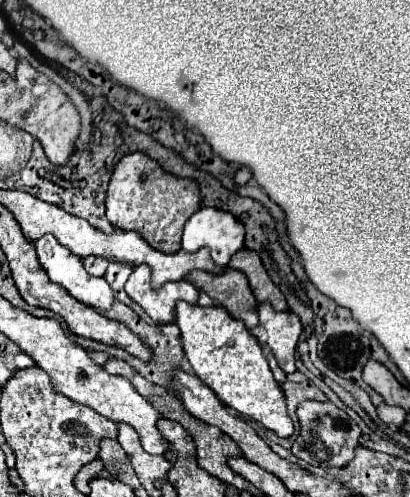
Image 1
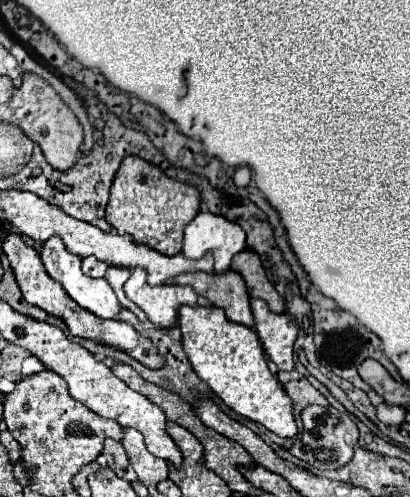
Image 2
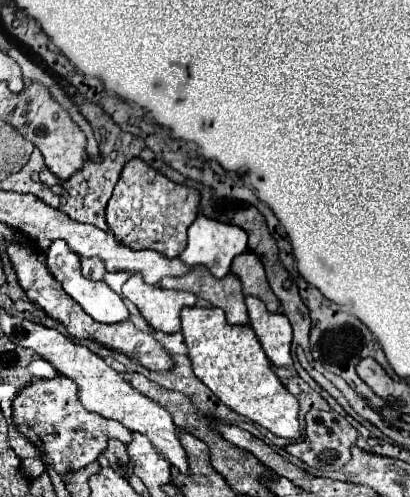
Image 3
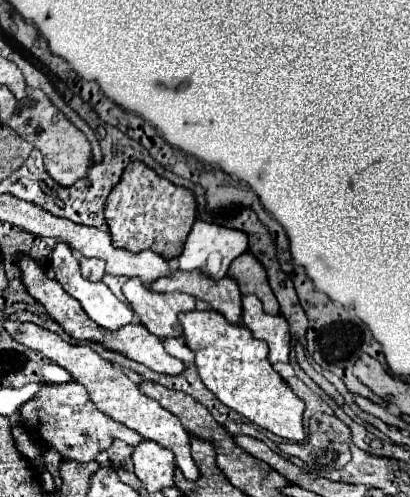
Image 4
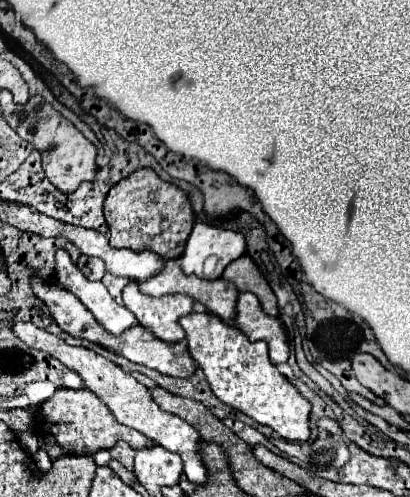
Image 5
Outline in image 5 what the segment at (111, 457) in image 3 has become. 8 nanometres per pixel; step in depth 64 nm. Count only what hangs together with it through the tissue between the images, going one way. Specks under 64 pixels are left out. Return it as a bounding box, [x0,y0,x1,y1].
[110,442,134,470]

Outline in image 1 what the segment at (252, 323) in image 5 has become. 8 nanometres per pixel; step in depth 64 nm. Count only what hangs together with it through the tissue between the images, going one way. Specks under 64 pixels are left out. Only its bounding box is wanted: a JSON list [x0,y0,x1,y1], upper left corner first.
[258,302,302,374]

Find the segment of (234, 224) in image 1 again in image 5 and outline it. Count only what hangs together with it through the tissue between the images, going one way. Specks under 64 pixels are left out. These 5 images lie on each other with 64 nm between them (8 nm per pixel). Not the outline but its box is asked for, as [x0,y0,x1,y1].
[178,222,246,278]

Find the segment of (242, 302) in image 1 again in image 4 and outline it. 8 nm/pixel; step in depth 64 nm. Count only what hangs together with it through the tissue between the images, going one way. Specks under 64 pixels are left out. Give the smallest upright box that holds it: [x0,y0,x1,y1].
[150,270,242,324]

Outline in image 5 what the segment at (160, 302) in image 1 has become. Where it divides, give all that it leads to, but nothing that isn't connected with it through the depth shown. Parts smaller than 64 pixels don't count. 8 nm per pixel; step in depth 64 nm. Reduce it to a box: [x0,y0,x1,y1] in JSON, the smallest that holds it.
[122,282,194,342]

